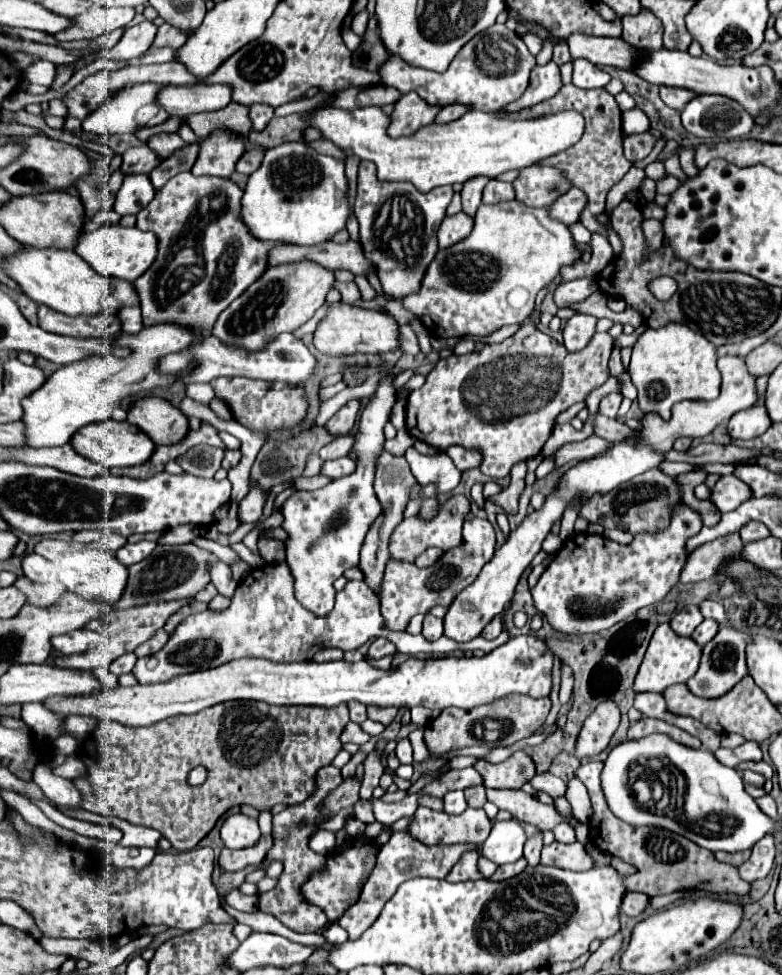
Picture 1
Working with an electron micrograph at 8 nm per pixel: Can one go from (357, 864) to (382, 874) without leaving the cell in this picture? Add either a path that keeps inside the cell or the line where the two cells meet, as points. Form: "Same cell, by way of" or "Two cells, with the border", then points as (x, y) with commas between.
Two cells, with the border (338, 922), (359, 900), (360, 890), (362, 890), (364, 882), (366, 882), (377, 864), (377, 857), (381, 847)

